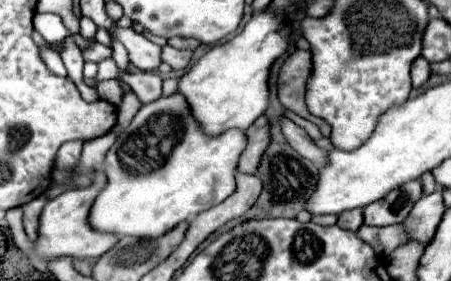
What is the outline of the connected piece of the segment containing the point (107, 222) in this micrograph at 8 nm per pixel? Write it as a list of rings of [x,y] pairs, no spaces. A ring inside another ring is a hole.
[[[179,92],[145,104],[107,154],[109,182],[93,202],[91,226],[117,236],[163,236],[179,222],[221,204],[235,192],[237,158],[245,146],[245,130],[225,130],[219,136],[205,134]]]

